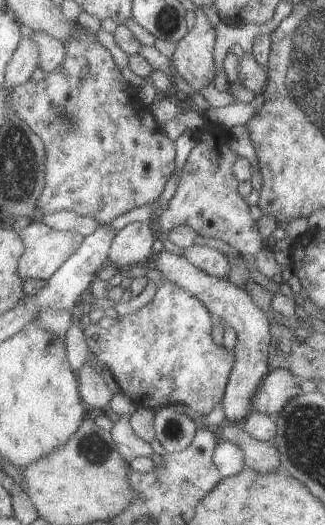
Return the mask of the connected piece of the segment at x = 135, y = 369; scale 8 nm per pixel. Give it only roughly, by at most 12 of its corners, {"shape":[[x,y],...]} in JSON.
{"shape":[[165,281],[115,324],[86,328],[138,407],[223,402],[235,349]]}

